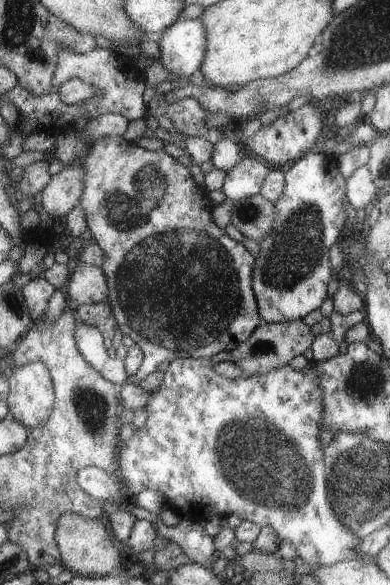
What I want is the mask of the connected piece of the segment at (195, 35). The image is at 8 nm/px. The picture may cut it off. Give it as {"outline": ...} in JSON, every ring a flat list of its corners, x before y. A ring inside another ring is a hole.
{"outline":[[178,18,159,39,159,63,174,76,189,78,205,56,206,30,201,21]]}

